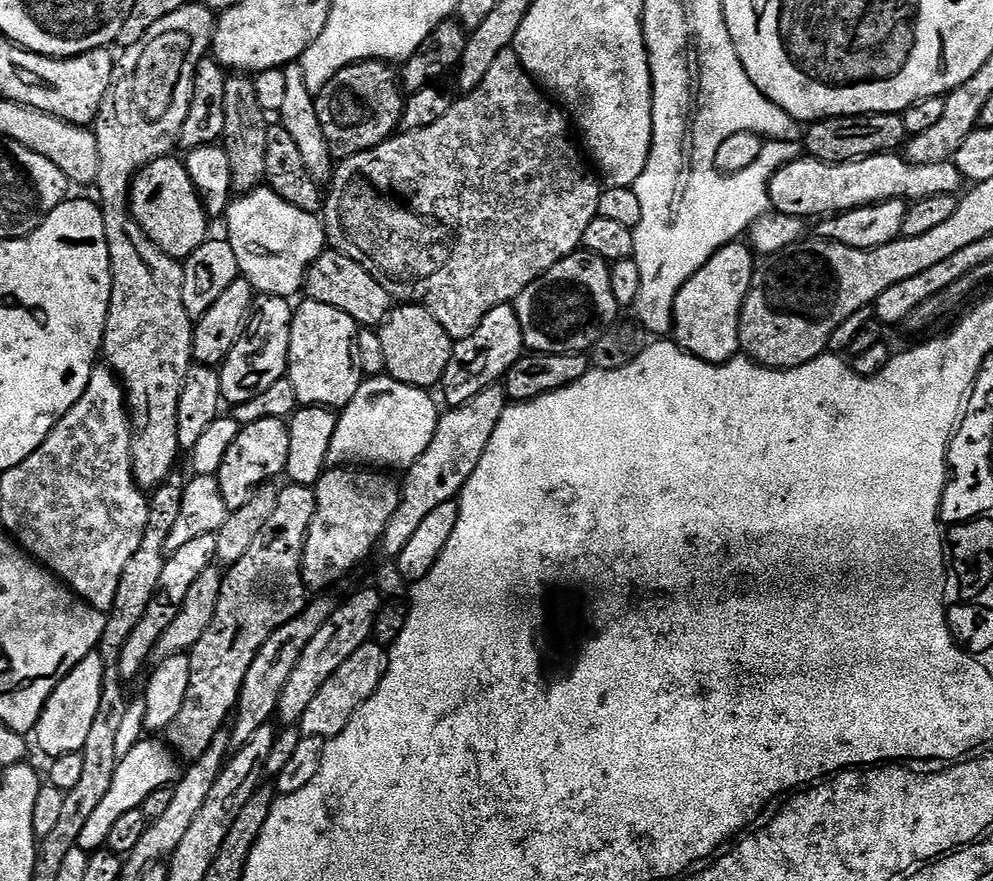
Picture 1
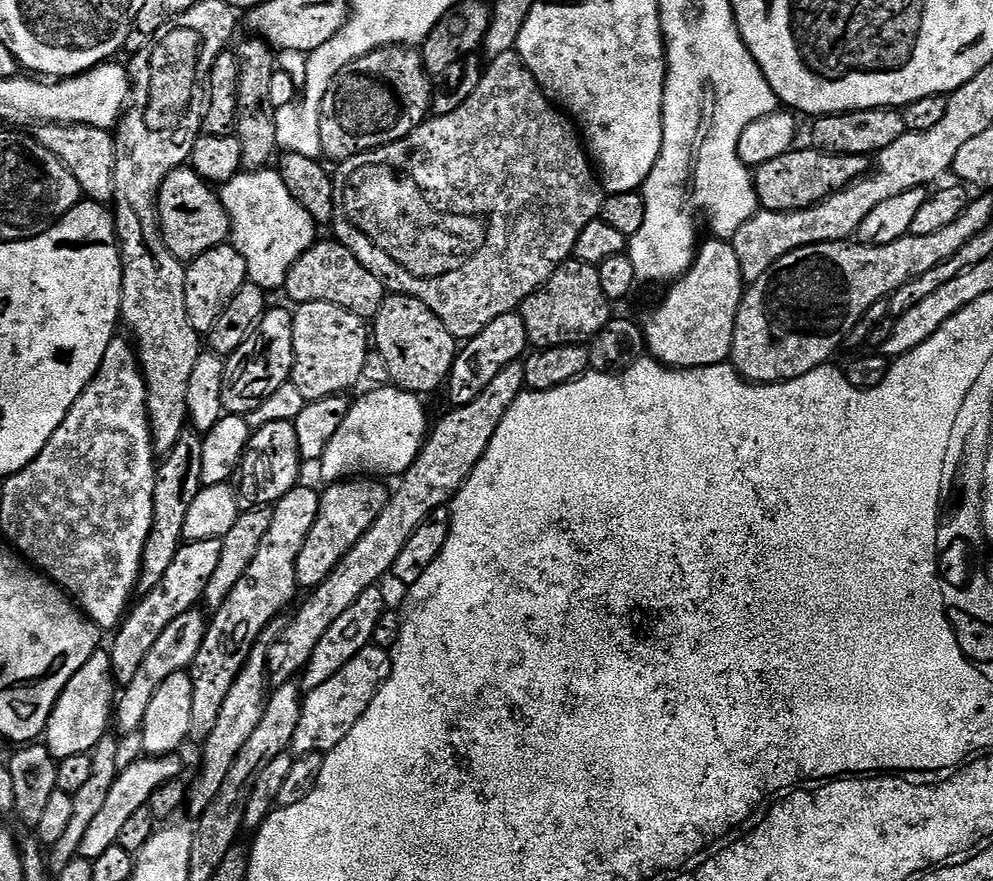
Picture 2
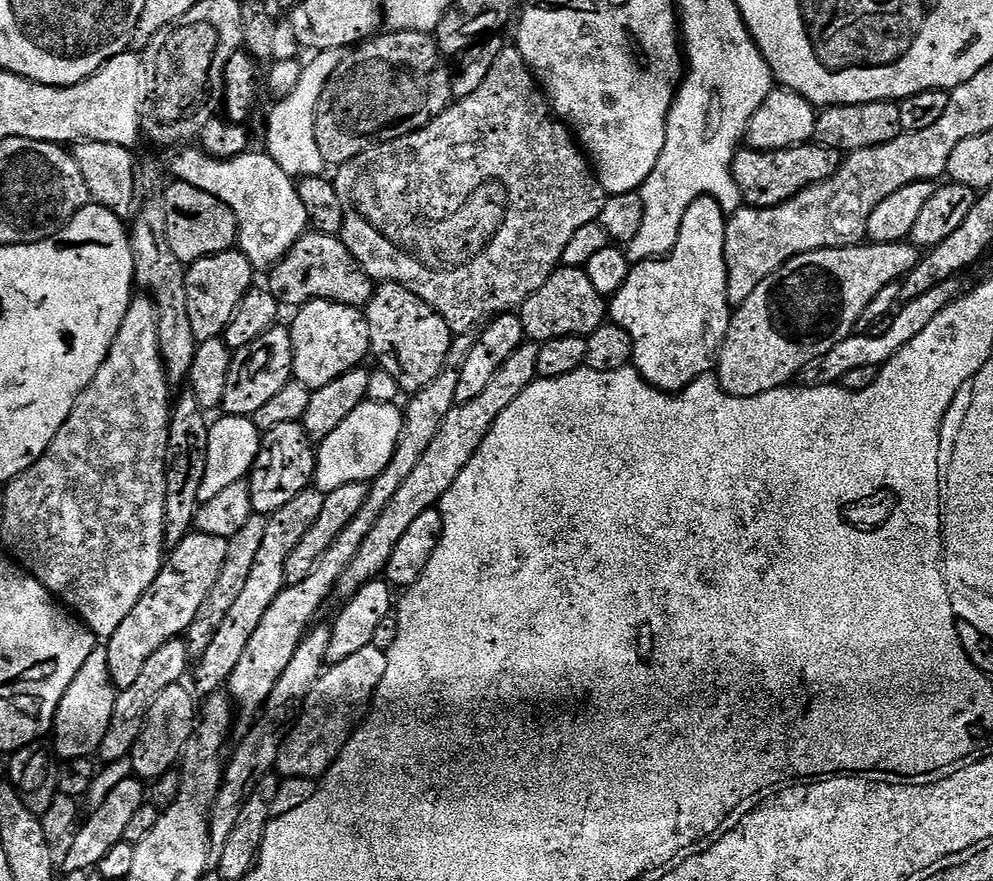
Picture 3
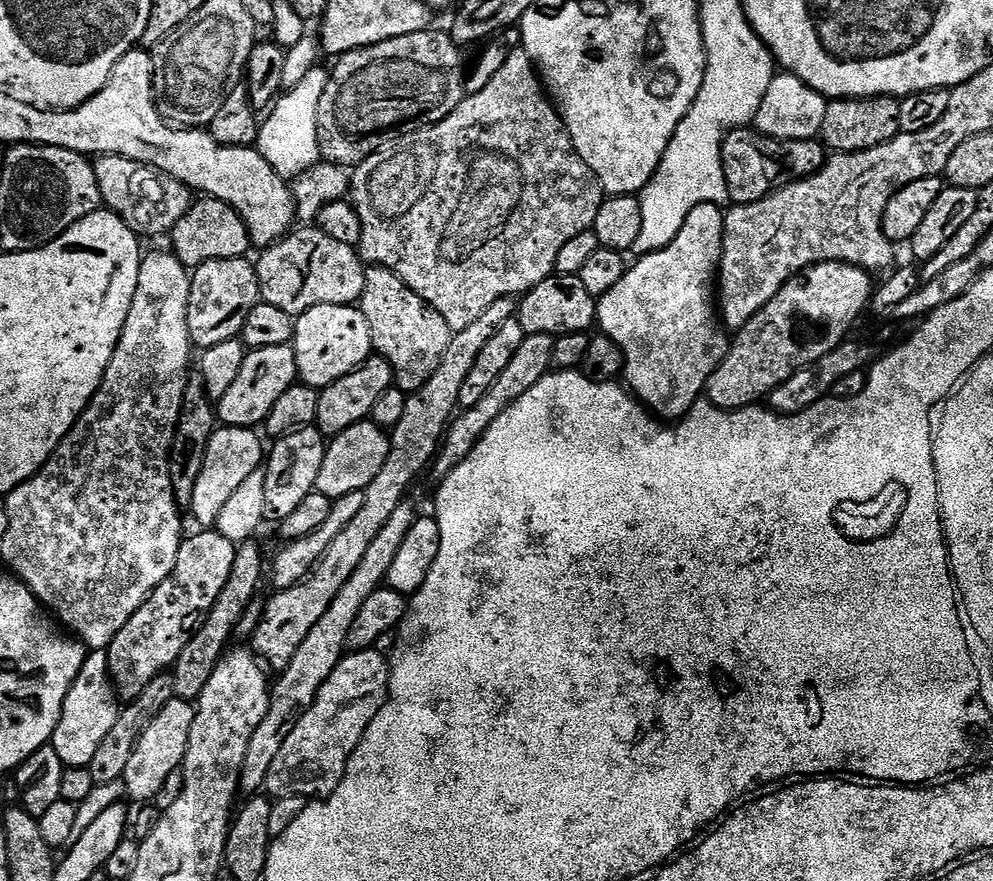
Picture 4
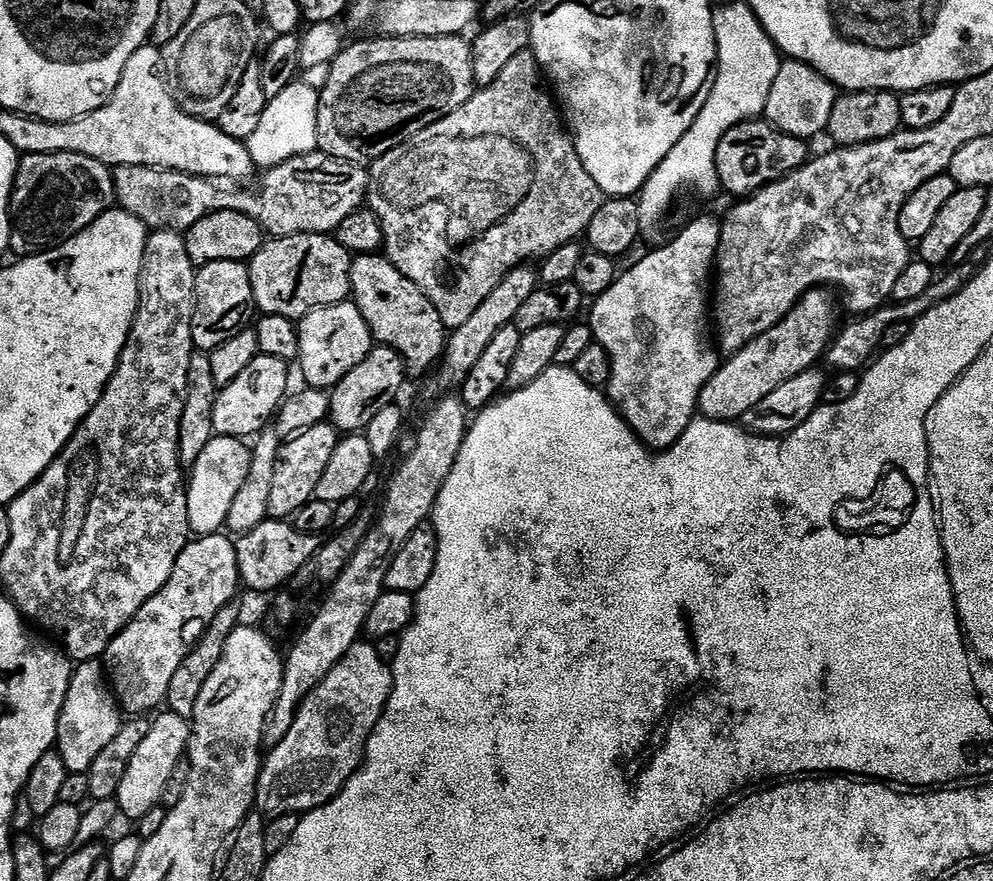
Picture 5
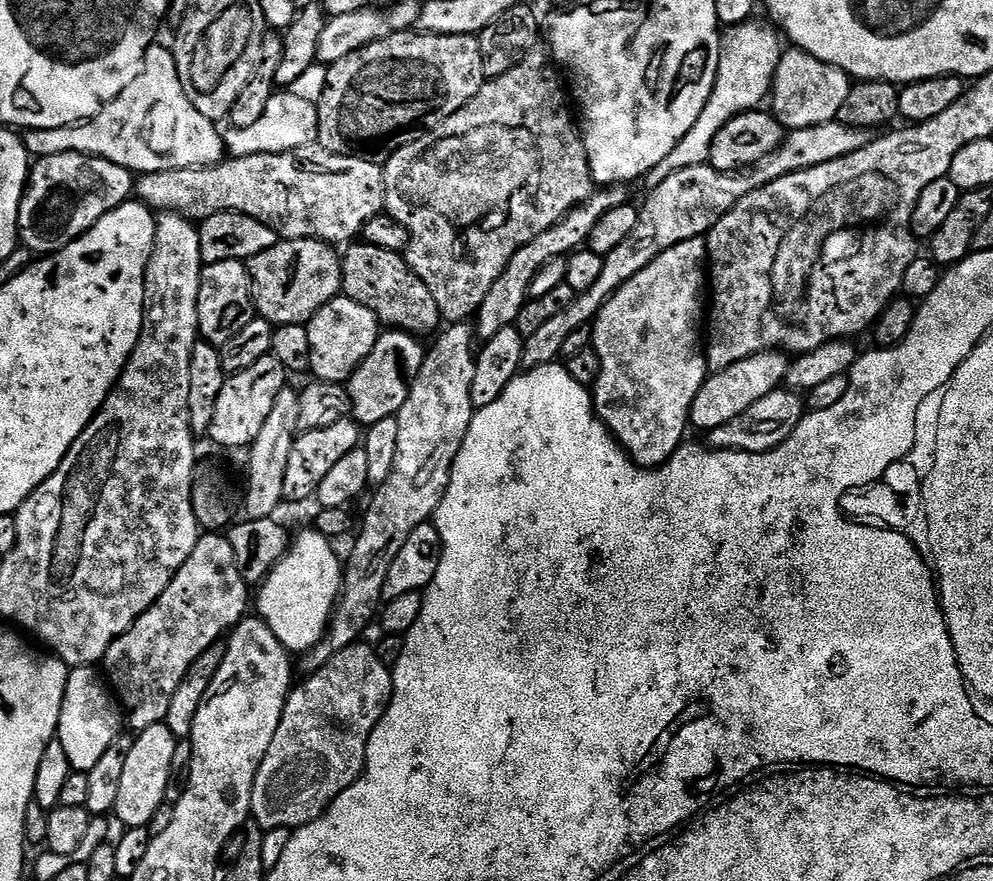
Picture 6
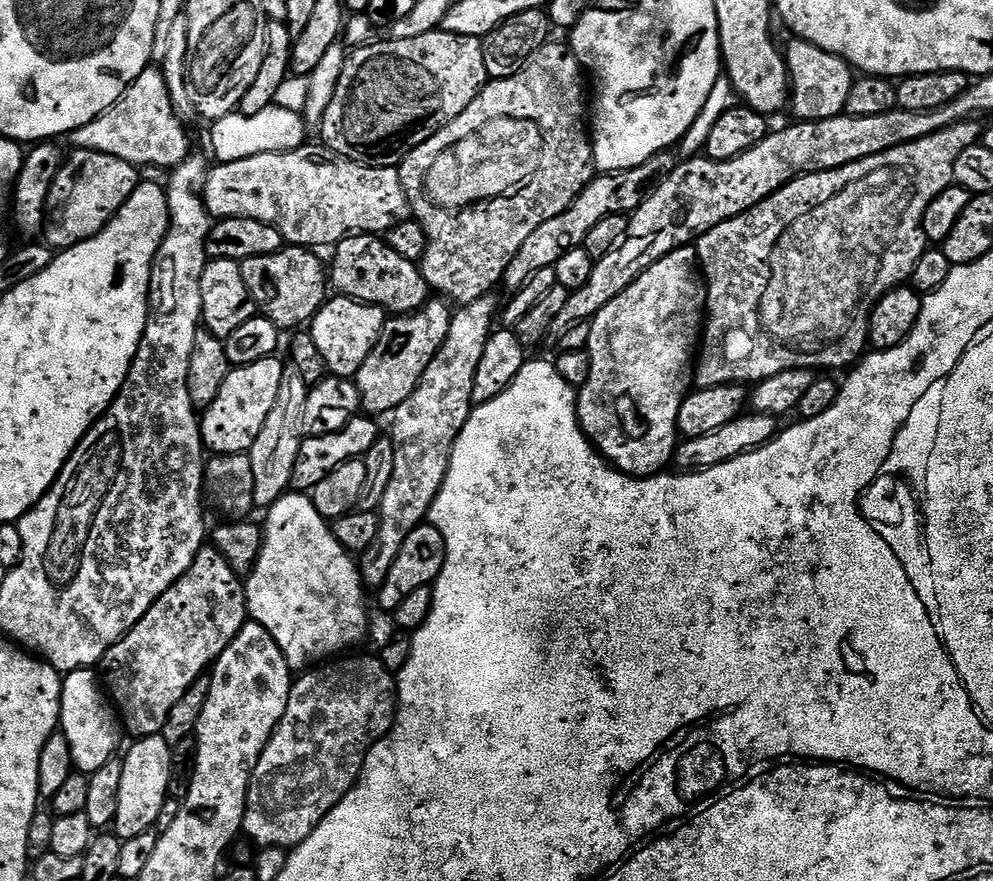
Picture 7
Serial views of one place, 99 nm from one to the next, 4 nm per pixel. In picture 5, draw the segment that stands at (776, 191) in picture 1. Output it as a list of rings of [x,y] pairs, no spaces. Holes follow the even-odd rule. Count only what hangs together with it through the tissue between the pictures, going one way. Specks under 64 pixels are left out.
[[[763,119],[746,120],[734,126],[724,135],[722,142],[718,142],[716,178],[719,187],[724,187],[735,198],[747,198],[807,164],[810,159],[808,144],[807,139],[777,132]]]

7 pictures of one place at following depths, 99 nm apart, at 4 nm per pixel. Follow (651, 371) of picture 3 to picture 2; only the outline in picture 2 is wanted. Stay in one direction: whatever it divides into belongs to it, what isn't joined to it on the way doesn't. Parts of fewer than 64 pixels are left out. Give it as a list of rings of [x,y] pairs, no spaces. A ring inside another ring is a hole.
[[[708,238],[708,241],[699,245],[696,253],[695,260],[692,261],[691,268],[675,281],[667,289],[668,293],[664,296],[664,301],[653,310],[648,316],[648,321],[643,321],[642,327],[644,330],[644,342],[647,351],[650,353],[651,359],[658,360],[660,363],[665,364],[667,368],[705,368],[706,366],[714,366],[715,364],[723,364],[731,357],[732,343],[734,342],[734,322],[736,321],[736,315],[740,309],[740,300],[744,297],[746,291],[746,281],[744,275],[740,272],[738,266],[738,254],[734,254],[731,243],[727,240],[718,240],[715,238]]]

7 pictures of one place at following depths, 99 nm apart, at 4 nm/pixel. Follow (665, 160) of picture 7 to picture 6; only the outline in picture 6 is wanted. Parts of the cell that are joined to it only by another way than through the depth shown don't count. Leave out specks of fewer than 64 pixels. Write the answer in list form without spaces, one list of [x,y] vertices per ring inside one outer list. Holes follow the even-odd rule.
[[[624,186],[601,187],[593,191],[587,204],[580,204],[579,207],[566,213],[554,226],[550,226],[550,230],[542,230],[538,238],[526,242],[526,246],[522,246],[522,250],[518,250],[518,254],[510,258],[506,270],[502,270],[502,275],[494,281],[494,286],[490,286],[482,306],[478,306],[474,317],[475,335],[481,341],[486,341],[494,338],[494,334],[513,327],[518,314],[522,314],[522,306],[530,299],[528,291],[530,282],[534,282],[534,274],[538,274],[538,270],[542,270],[542,266],[546,266],[550,258],[568,256],[577,248],[585,247],[590,230],[594,230],[598,218],[602,218],[602,214],[610,214],[610,210],[615,210],[618,206],[629,203],[628,191],[629,189]]]

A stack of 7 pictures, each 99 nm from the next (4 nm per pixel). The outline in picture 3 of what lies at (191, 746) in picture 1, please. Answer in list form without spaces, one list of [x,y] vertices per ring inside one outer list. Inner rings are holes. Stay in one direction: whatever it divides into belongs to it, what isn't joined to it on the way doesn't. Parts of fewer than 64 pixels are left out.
[[[310,486],[306,490],[302,490],[302,494],[298,494],[298,498],[286,502],[286,506],[282,506],[282,510],[267,517],[266,538],[262,538],[262,547],[258,550],[258,559],[254,562],[253,569],[250,570],[250,579],[246,582],[241,596],[238,597],[238,602],[234,602],[233,609],[226,616],[226,622],[222,622],[218,634],[214,634],[214,642],[210,642],[210,646],[206,648],[206,654],[198,658],[197,664],[200,665],[197,668],[195,665],[194,676],[196,672],[197,688],[195,691],[201,697],[207,698],[219,693],[227,685],[230,674],[234,674],[234,666],[238,666],[238,662],[242,659],[242,650],[246,650],[246,642],[250,642],[250,637],[254,635],[258,622],[262,622],[262,618],[266,615],[266,610],[270,610],[270,604],[274,602],[274,598],[278,598],[278,594],[286,587],[286,564],[290,554],[294,554],[294,546],[298,546],[298,542],[302,542],[302,538],[306,538],[306,530],[310,530],[310,526],[314,526],[314,522],[318,522],[318,518],[322,514],[324,497],[325,493],[321,492],[319,488]]]

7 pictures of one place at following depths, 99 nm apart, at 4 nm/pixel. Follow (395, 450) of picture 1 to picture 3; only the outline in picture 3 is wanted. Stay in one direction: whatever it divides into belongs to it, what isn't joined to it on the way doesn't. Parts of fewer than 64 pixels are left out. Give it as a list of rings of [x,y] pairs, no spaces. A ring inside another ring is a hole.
[[[365,400],[358,405],[330,434],[330,438],[319,441],[316,448],[315,487],[327,494],[347,484],[368,484],[376,479],[386,466],[400,442],[404,430],[404,414],[396,404],[383,404]]]

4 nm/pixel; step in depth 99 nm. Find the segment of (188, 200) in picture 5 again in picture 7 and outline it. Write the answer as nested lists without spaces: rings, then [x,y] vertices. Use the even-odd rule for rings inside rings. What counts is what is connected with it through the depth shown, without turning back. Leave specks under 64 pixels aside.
[[[323,146],[254,154],[238,162],[217,163],[204,178],[202,195],[208,214],[213,218],[250,218],[254,222],[269,224],[289,245],[313,250],[321,250],[327,244],[335,246],[353,234],[386,234],[410,212],[399,167],[371,168],[347,160]]]

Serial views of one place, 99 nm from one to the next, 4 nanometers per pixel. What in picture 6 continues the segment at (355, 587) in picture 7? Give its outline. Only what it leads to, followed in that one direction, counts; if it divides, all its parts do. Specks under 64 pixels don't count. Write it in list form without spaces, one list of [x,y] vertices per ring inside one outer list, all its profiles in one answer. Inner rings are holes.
[[[321,532],[295,533],[288,553],[274,566],[274,570],[259,585],[260,597],[254,604],[260,607],[259,619],[292,654],[310,652],[328,633],[328,624],[336,610],[342,591],[342,560],[336,557],[333,541]]]

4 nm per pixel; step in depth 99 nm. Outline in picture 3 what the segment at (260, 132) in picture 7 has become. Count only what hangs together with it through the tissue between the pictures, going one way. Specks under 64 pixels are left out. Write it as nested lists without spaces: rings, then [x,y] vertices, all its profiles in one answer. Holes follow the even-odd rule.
[[[329,50],[327,52],[316,52],[313,57],[312,64],[305,63],[303,65],[302,78],[298,78],[298,87],[294,90],[294,94],[290,94],[290,98],[279,101],[275,105],[276,109],[268,116],[267,155],[272,156],[274,162],[278,162],[278,166],[282,166],[282,170],[286,170],[286,174],[293,178],[324,176],[326,172],[326,165],[322,158],[322,150],[318,150],[316,111],[318,110],[318,102],[322,98],[322,90],[326,90],[326,86],[334,74],[334,70],[338,70],[342,56],[339,51]]]

